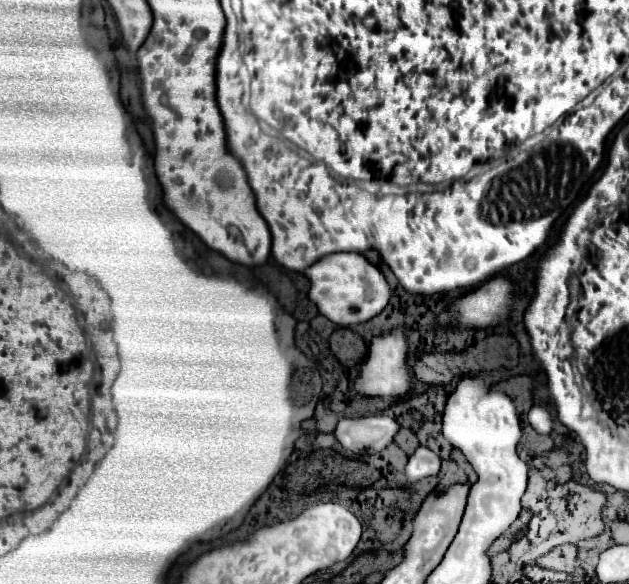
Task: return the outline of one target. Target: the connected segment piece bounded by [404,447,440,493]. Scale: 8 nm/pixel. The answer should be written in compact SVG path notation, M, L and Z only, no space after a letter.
M418 447L412 457L408 459L406 465L406 485L404 489L408 493L414 493L414 481L422 481L430 475L438 475L440 473L440 457L430 451L428 447Z

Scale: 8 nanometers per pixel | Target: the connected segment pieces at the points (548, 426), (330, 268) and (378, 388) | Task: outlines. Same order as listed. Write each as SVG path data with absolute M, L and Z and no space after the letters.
M536 407L536 409L530 409L528 413L528 421L530 425L542 433L542 435L548 435L552 431L552 415L546 407Z
M330 253L304 271L310 281L308 299L318 307L318 311L340 327L366 323L380 315L388 305L390 287L384 275L370 265L360 253Z
M395 327L374 336L368 347L368 355L361 365L360 374L354 383L354 389L362 395L378 397L378 395L394 395L402 397L410 389L411 368L407 364L408 338L406 329Z

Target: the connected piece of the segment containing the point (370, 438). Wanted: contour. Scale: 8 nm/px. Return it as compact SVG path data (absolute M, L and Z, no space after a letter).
M366 415L356 419L340 419L334 429L334 437L354 455L362 451L366 455L378 455L390 445L398 429L400 425L388 415Z

